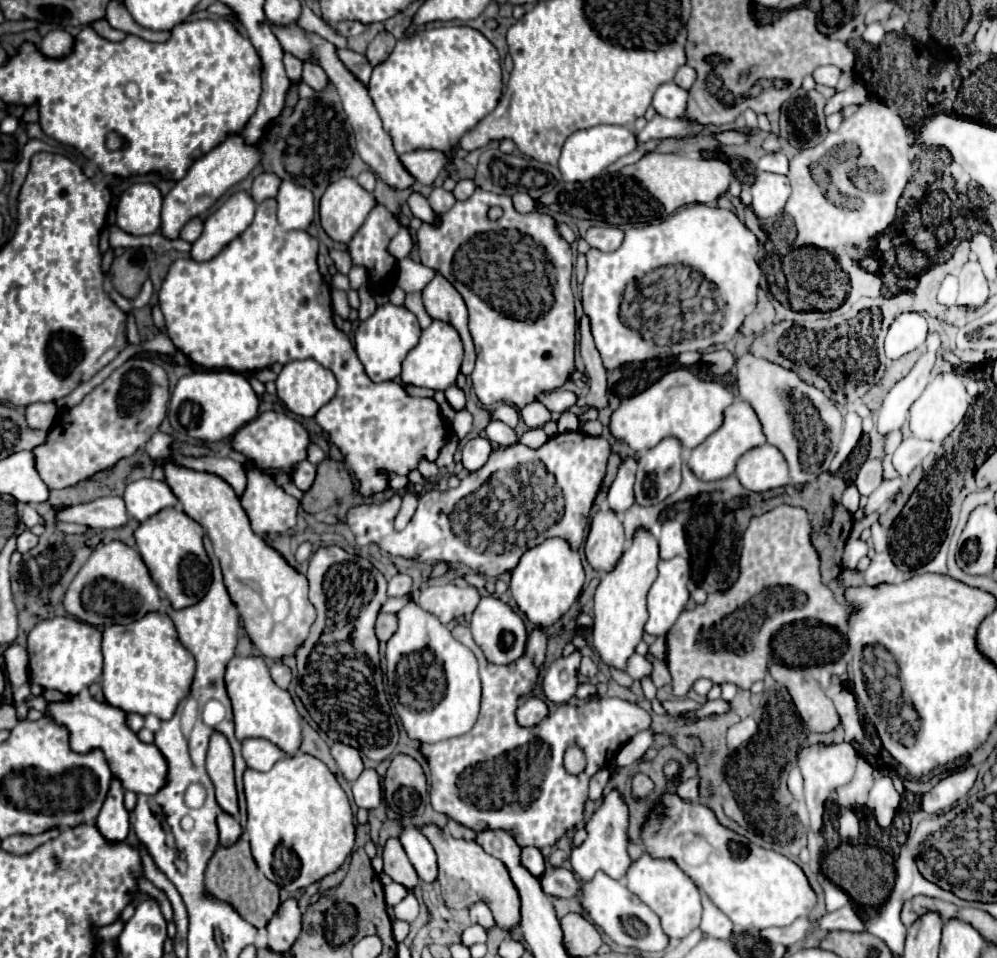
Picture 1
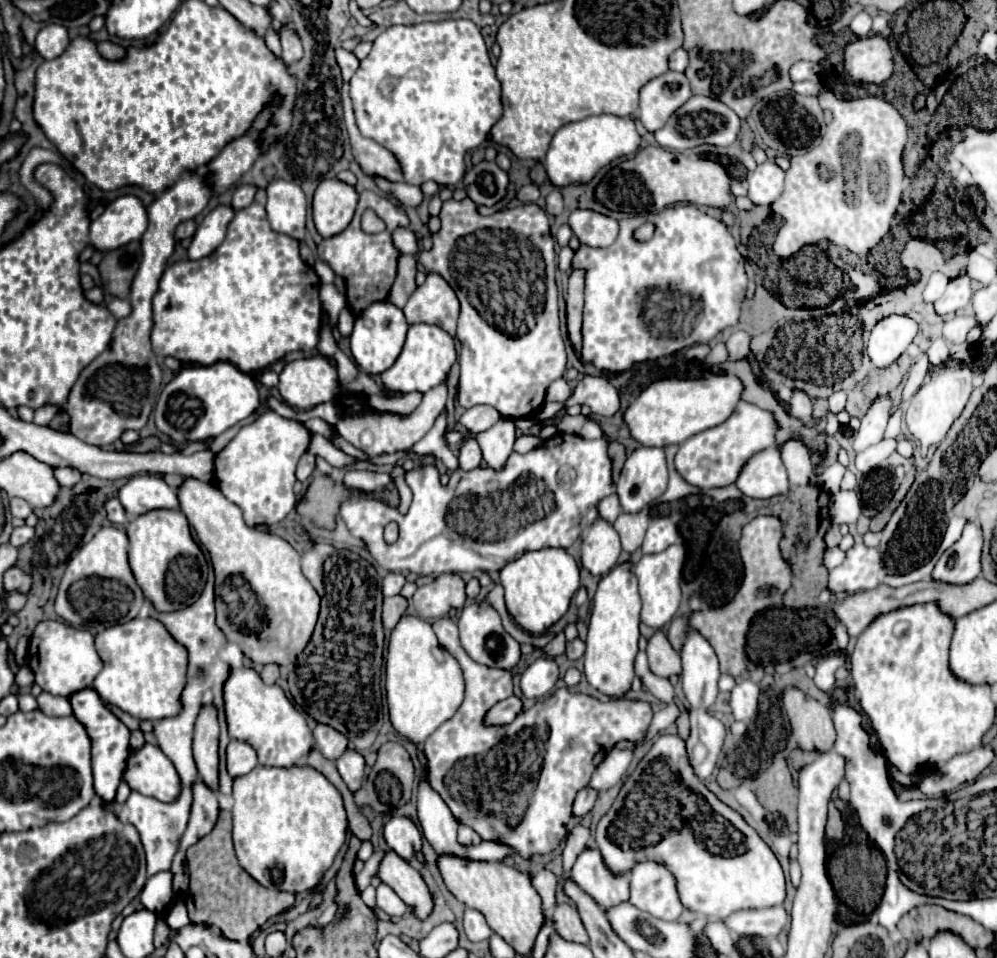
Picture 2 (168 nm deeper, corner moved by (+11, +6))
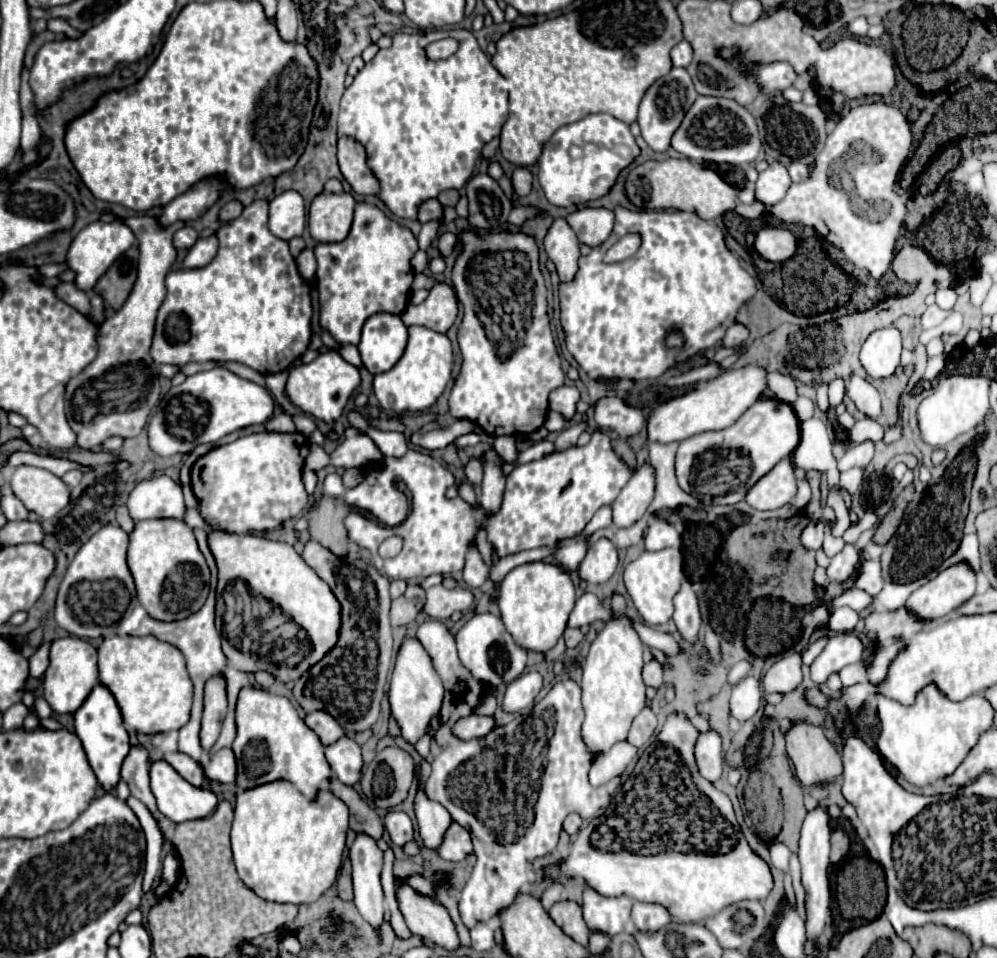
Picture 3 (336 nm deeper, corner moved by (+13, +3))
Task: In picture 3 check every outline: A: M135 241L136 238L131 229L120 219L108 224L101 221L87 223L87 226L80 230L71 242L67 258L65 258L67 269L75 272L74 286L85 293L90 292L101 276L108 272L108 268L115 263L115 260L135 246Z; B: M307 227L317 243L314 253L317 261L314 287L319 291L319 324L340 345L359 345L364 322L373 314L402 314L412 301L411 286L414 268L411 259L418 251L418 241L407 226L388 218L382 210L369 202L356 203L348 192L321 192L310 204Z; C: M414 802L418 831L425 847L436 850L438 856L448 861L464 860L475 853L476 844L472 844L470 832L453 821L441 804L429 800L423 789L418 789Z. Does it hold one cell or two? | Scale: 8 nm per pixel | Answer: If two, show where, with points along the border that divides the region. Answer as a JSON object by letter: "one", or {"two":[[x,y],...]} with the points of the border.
{"A":"one","B":{"two":[[356,203],[353,209],[352,222],[346,236],[341,241],[317,243]]},"C":{"two":[[454,821],[442,833],[436,849]]}}

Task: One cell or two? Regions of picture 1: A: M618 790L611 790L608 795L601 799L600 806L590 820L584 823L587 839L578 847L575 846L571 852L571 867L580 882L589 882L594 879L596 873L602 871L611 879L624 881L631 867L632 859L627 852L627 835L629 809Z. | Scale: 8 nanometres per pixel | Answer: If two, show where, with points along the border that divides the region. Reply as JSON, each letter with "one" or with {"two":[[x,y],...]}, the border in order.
{"A":"one"}

